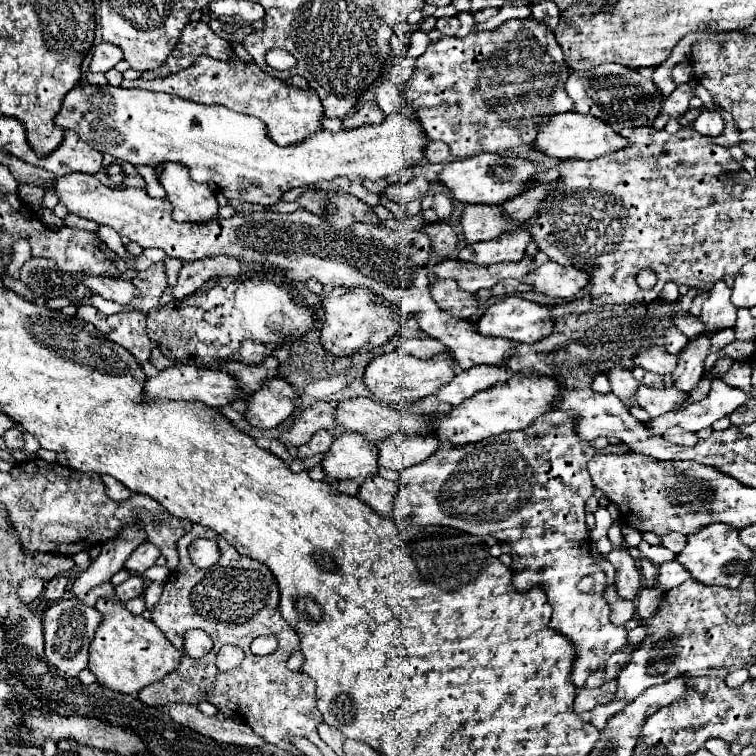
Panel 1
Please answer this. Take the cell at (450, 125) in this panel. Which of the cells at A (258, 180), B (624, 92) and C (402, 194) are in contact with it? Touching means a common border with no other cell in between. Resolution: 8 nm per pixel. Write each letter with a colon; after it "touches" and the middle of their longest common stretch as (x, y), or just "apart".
A: touches (424, 131)
B: touches (567, 94)
C: apart

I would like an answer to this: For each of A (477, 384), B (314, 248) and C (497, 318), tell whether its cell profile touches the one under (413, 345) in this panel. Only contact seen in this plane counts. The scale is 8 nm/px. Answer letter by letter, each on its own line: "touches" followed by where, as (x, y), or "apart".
A: apart
B: touches (437, 340)
C: apart

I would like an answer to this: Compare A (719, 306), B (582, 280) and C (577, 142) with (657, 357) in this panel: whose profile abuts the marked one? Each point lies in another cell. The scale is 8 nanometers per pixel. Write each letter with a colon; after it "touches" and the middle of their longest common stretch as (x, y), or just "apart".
A: apart
B: apart
C: apart

